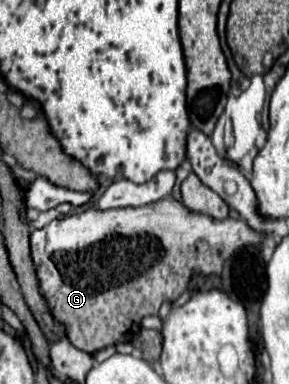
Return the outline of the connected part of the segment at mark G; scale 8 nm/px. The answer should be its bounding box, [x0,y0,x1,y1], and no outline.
[30,173,266,355]

